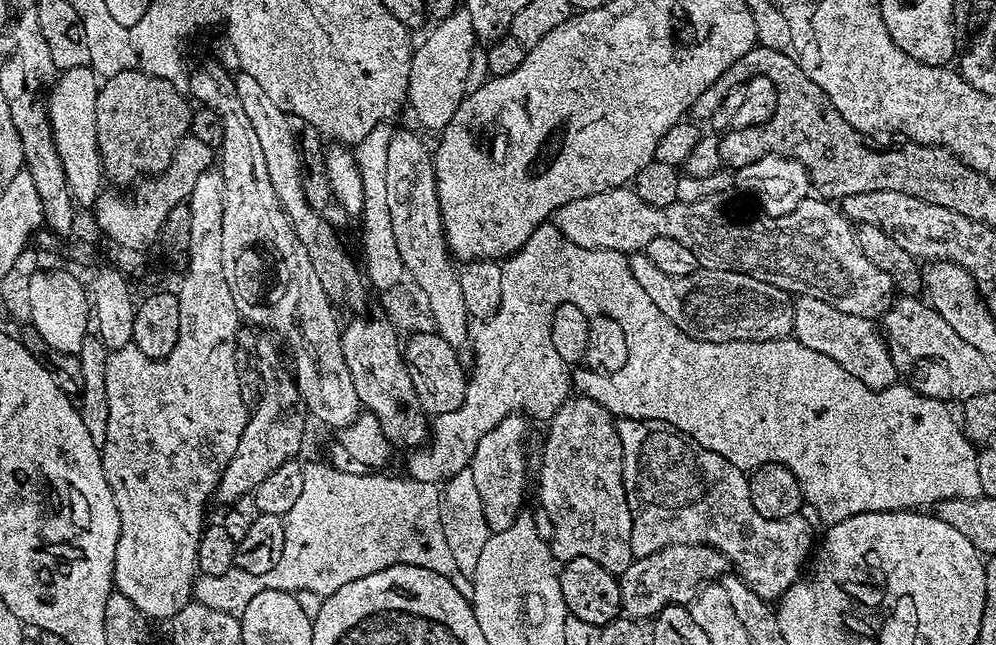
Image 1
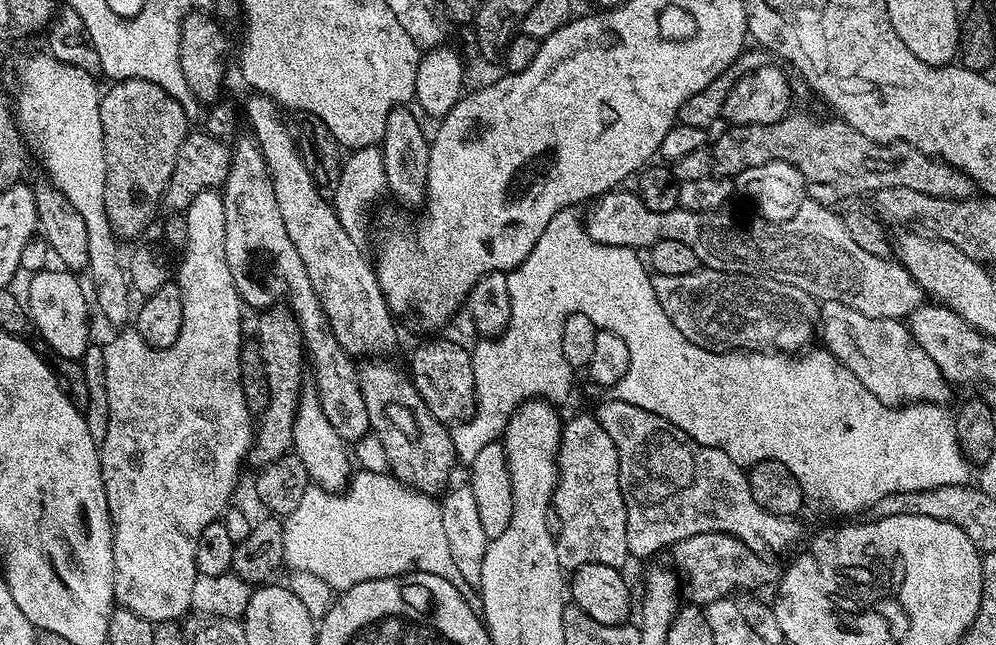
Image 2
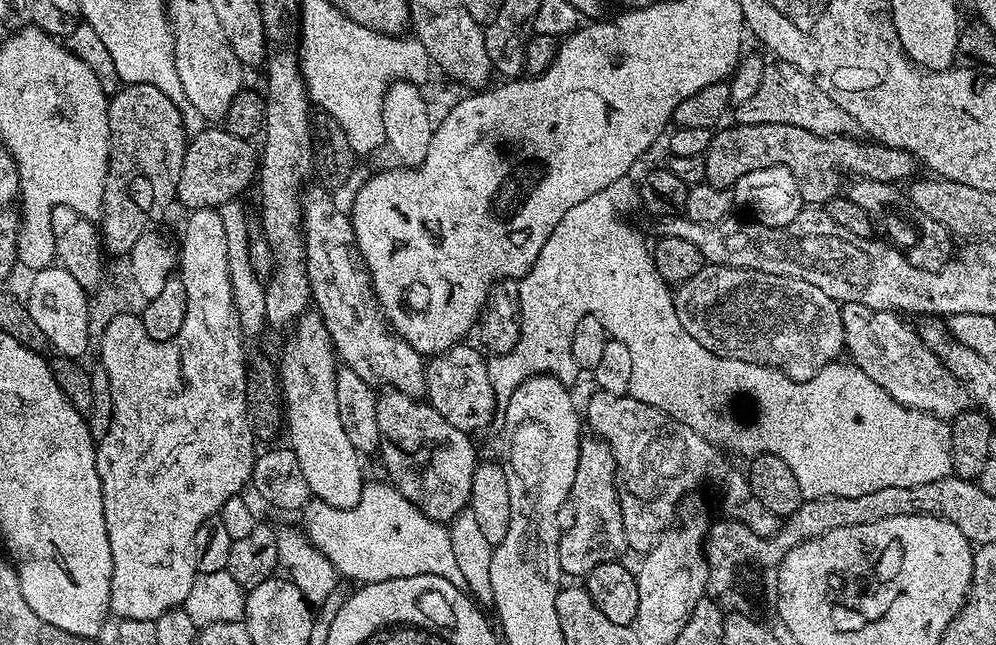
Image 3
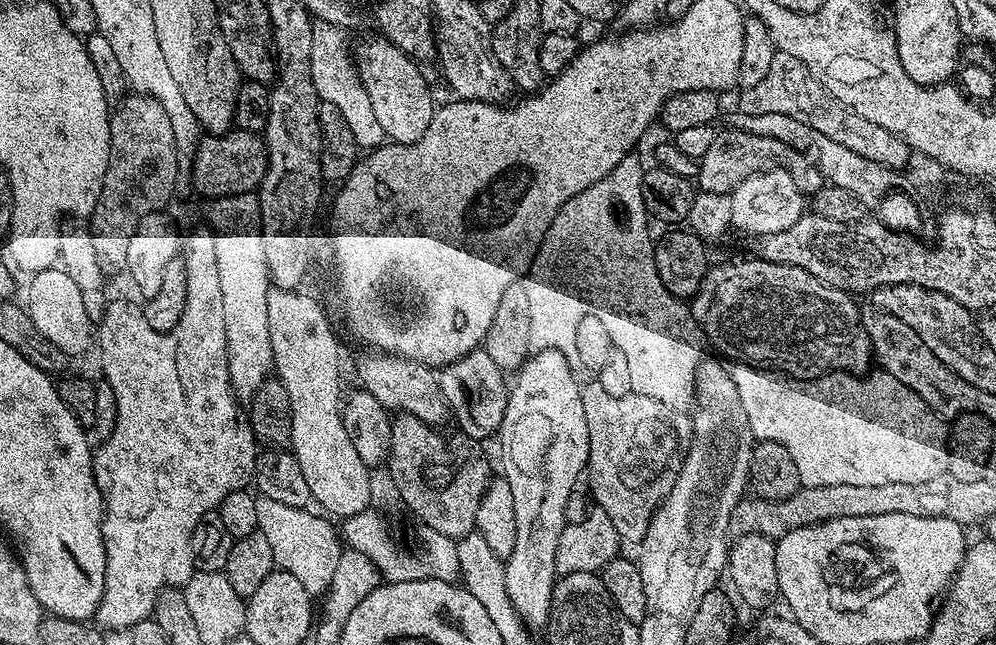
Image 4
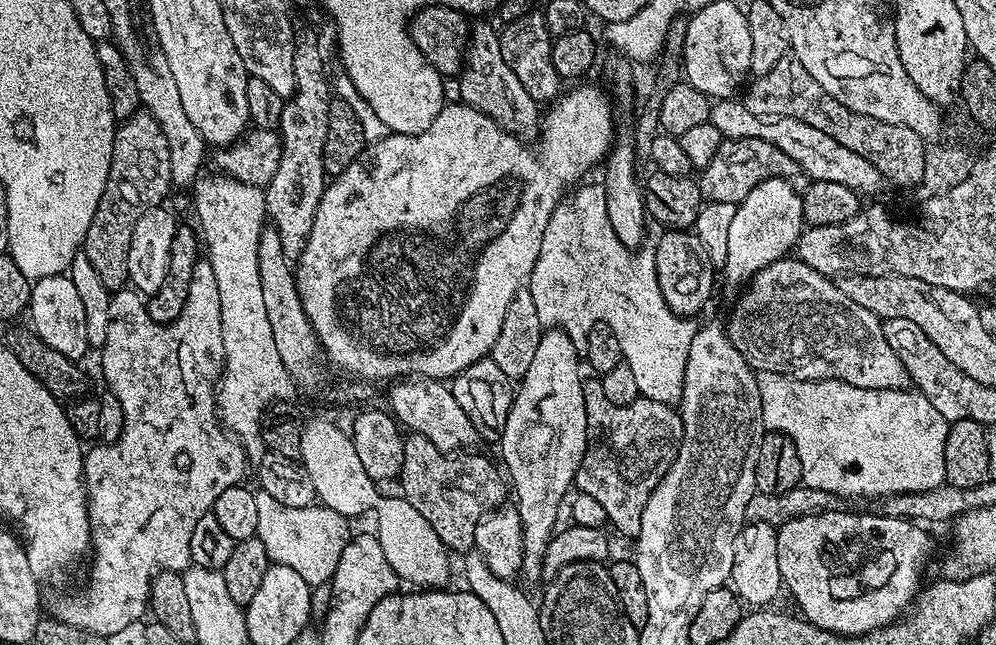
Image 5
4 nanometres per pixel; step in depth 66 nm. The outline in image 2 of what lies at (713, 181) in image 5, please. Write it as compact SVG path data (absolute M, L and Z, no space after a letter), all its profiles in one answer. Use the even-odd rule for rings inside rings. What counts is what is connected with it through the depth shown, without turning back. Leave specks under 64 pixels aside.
M789 114L783 120L773 124L750 124L747 126L731 126L711 145L712 171L717 176L735 178L742 170L750 170L750 166L762 166L766 162L786 162L793 165L804 179L804 190L807 199L818 204L836 206L839 200L848 200L851 196L860 196L863 192L875 194L883 188L909 188L918 190L920 194L930 194L934 198L947 200L966 200L973 195L974 185L964 172L937 160L935 156L927 156L922 150L910 147L909 144L875 144L867 140L858 130L839 118L822 120L814 114L811 120L795 120Z

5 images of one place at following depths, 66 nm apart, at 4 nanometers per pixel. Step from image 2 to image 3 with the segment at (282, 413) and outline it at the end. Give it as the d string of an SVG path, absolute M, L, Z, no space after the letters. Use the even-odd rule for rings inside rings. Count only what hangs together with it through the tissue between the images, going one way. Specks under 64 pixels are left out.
M288 52L270 56L267 57L268 92L264 96L264 152L262 148L258 160L260 228L276 259L272 277L266 280L264 289L264 319L269 329L295 325L310 304L300 197L306 187L304 179L314 172L310 101L297 57Z

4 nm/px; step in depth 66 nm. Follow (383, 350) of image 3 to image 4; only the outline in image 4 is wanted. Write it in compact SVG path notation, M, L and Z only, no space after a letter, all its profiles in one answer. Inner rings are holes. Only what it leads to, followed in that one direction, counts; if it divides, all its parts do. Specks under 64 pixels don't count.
M368 350L361 353L356 360L356 376L364 383L361 384L363 391L374 394L384 408L414 414L414 418L433 426L440 426L444 419L449 419L448 403L442 398L439 381L427 364L419 364L405 356L373 354Z

